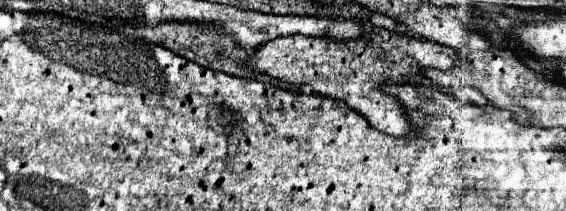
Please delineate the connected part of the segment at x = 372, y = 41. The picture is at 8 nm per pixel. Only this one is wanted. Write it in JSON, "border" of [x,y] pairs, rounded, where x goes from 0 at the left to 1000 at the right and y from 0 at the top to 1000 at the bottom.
{"border":[[[636,95],[636,133],[643,161],[640,180],[604,199],[576,171],[537,180],[534,161],[488,180],[484,199],[470,199],[470,218],[449,237],[445,265],[435,275],[435,313],[445,341],[459,341],[519,408],[548,408],[555,445],[604,474],[671,626],[693,645],[721,645],[728,626],[728,597],[717,578],[710,493],[675,436],[678,398],[710,398],[717,389],[717,360],[728,360],[749,322],[795,332],[802,303],[809,303],[813,265],[799,227],[788,227],[774,199],[724,180],[707,152],[664,133],[654,95]]]}

